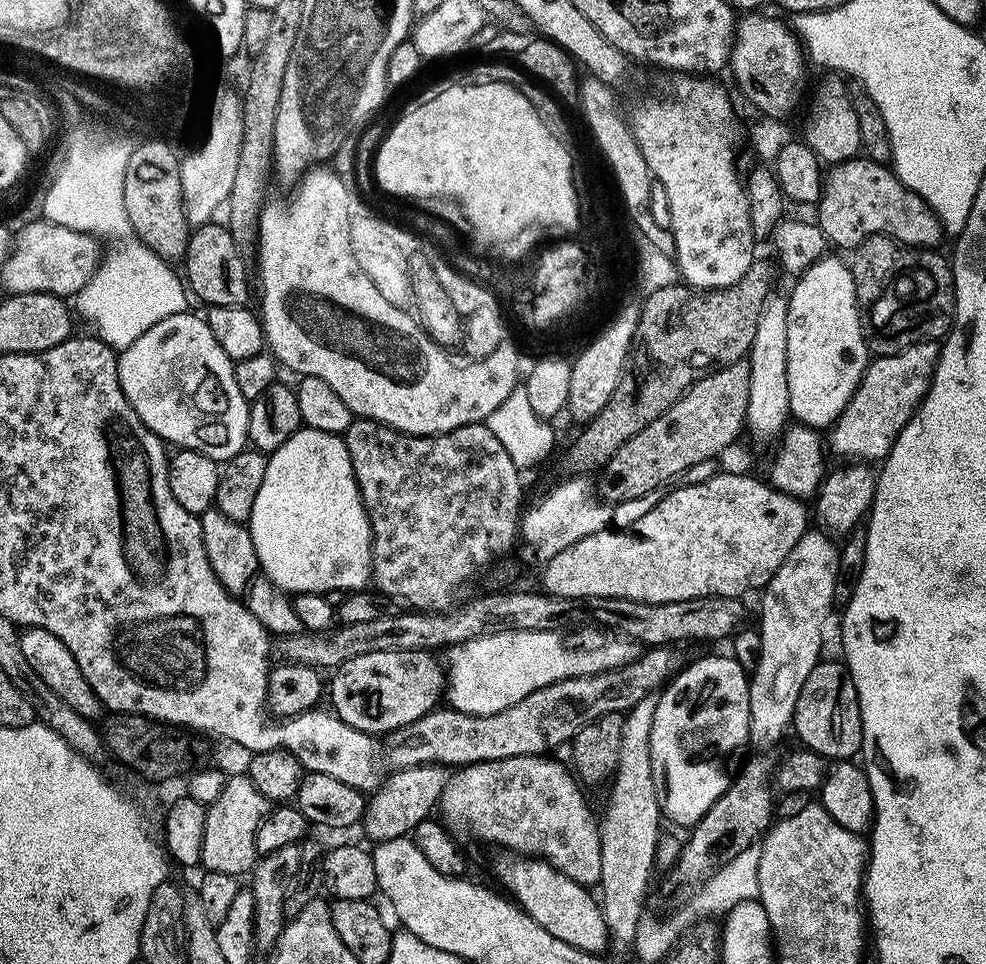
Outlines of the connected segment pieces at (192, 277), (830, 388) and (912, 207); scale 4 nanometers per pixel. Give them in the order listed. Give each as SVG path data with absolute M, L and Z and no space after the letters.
M223 223L201 224L191 229L188 248L182 257L182 276L186 288L204 306L244 306L248 301L248 267L240 256L231 230Z
M825 255L800 273L793 283L797 284L792 288L792 296L787 297L788 411L793 421L817 430L835 425L870 363L862 309L856 303L856 279L852 277L851 267L832 255Z
M853 158L837 163L832 173L827 173L822 184L818 203L815 205L818 227L824 231L829 245L855 250L872 236L890 236L893 240L914 248L931 249L942 237L942 225L936 213L918 194L911 192L897 179L895 171L879 160Z

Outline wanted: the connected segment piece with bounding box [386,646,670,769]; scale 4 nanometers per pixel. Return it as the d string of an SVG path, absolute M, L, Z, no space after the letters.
M652 646L645 656L637 655L626 666L607 672L599 672L593 676L575 676L569 680L559 680L545 688L534 690L534 694L526 694L522 702L489 716L471 716L465 712L433 710L418 722L406 725L397 732L387 733L388 760L393 769L416 767L419 764L445 764L447 766L463 766L481 764L484 760L505 760L515 756L538 756L551 753L551 748L567 745L588 724L598 718L609 716L615 712L628 713L642 698L653 695L656 686L669 677L668 656L663 647Z

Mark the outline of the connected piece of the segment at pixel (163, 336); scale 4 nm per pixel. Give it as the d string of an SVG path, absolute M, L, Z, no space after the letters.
M189 310L179 312L170 318L166 318L162 322L158 322L154 326L150 326L150 330L146 330L146 334L142 334L142 338L138 338L138 342L134 342L129 348L123 349L118 356L118 378L120 379L120 388L126 394L126 398L130 402L130 406L138 414L138 418L146 427L153 431L159 432L161 437L167 441L169 445L175 446L177 449L189 448L195 452L201 452L210 457L211 460L217 462L226 462L230 458L234 458L239 452L245 451L248 444L248 405L249 401L242 398L242 394L238 390L238 382L234 382L234 362L226 354L226 350L222 350L222 346L218 346L218 338L214 338L214 334L210 334L210 326L207 319L203 315L195 316L195 311Z

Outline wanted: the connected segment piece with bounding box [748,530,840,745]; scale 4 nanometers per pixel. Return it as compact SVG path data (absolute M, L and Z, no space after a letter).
M815 530L805 532L804 537L798 542L798 546L794 546L794 550L790 550L790 554L786 558L786 562L782 562L782 566L778 566L778 570L774 574L774 578L770 578L770 582L762 589L764 596L760 600L760 608L764 611L764 621L758 624L758 631L762 638L762 650L760 651L760 658L755 672L751 673L748 682L748 701L750 702L750 740L754 745L756 744L776 744L783 736L784 731L789 731L792 715L798 706L798 694L802 694L802 686L806 686L806 678L810 678L810 670L814 670L814 666L820 663L822 653L820 647L824 644L824 623L828 620L828 615L832 612L832 599L836 596L836 584L838 588L838 577L840 575L840 548L831 540L833 537L827 531L816 533Z

